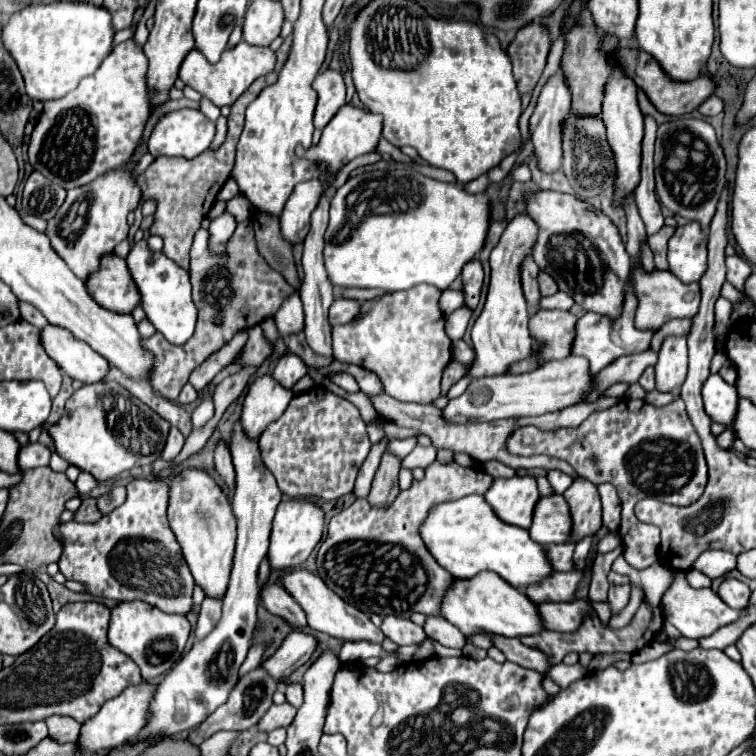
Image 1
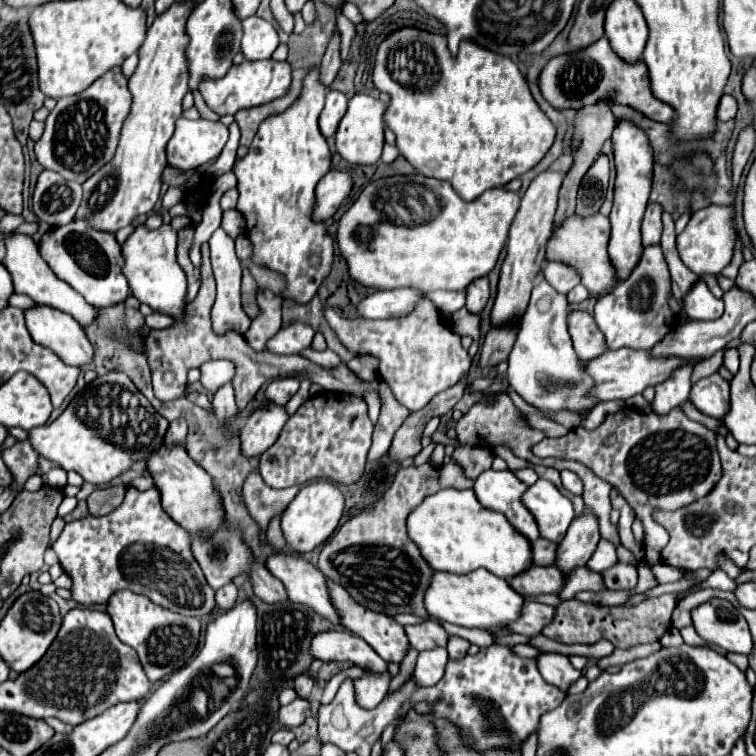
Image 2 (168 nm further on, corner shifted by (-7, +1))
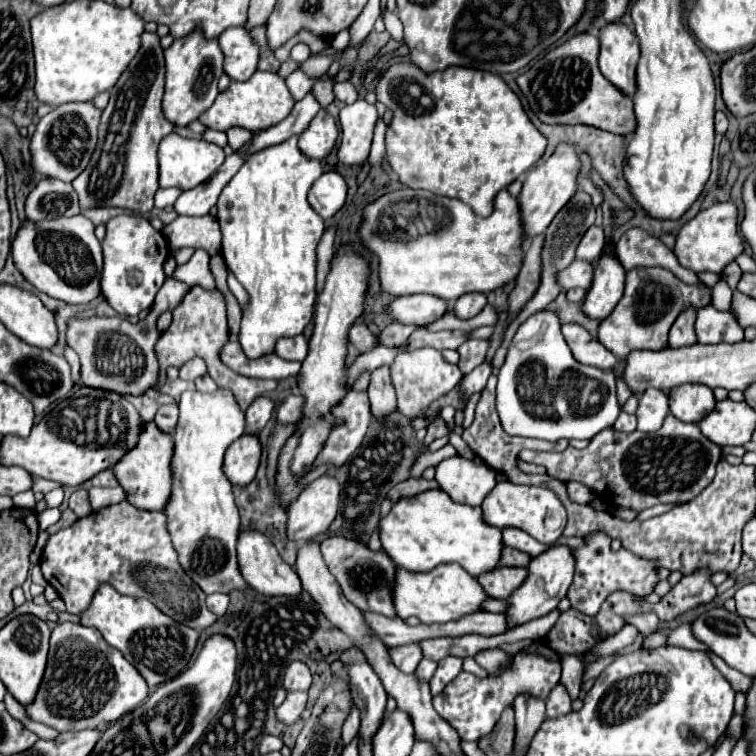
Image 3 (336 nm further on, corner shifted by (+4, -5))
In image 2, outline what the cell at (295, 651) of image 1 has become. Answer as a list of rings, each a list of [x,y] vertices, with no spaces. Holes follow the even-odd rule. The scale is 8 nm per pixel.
[[[347,631],[319,633],[311,641],[311,655],[321,661],[351,661],[367,675],[387,673],[387,663],[363,639]]]

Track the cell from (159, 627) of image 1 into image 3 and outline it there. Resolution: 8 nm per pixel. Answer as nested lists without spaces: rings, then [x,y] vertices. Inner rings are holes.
[[[104,585],[96,591],[90,609],[80,615],[80,623],[98,629],[106,643],[118,649],[138,669],[138,673],[150,687],[156,687],[180,675],[188,667],[198,641],[198,631],[194,631],[192,627],[172,621],[146,599],[120,595],[110,585]]]

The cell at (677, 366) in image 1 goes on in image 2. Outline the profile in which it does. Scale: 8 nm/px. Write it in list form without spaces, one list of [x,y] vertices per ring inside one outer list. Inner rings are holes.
[[[683,367],[683,371],[675,371],[667,383],[661,383],[655,387],[655,399],[653,399],[653,413],[667,415],[673,407],[679,407],[683,401],[687,401],[691,391],[691,371]]]

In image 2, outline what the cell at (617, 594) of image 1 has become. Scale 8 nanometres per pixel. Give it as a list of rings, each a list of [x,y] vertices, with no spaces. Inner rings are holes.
[[[617,561],[613,567],[601,571],[601,577],[609,590],[629,590],[637,585],[638,569],[631,563]]]

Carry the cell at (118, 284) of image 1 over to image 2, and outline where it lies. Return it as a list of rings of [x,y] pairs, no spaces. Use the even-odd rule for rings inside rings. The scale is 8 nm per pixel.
[[[73,219],[67,225],[51,227],[41,237],[39,251],[51,271],[55,271],[61,281],[69,283],[93,307],[111,307],[125,301],[131,293],[127,279],[121,273],[121,245],[115,241],[113,233],[91,227],[87,219]]]

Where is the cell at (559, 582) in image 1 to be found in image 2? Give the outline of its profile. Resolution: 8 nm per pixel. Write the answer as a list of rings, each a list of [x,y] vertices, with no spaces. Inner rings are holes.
[[[533,565],[533,567],[525,569],[521,575],[515,575],[509,581],[509,585],[519,595],[539,595],[539,593],[559,595],[565,585],[565,577],[555,565],[549,565],[549,567]]]

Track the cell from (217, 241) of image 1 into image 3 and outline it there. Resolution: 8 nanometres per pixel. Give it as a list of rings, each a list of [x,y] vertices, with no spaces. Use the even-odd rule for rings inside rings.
[[[196,249],[192,259],[174,271],[174,277],[190,287],[200,285],[206,291],[216,291],[216,281],[210,269],[210,255],[204,253],[204,249]]]

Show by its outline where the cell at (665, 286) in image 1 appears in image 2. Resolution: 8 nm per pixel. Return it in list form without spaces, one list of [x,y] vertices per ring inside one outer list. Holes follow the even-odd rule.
[[[697,281],[697,285],[691,287],[691,291],[685,297],[685,311],[695,321],[709,321],[719,319],[723,315],[723,301],[717,299],[703,281]]]

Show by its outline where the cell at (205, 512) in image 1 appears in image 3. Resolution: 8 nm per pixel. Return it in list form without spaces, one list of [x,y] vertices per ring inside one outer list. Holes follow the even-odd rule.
[[[146,423],[138,445],[116,463],[114,473],[126,491],[126,499],[132,501],[134,507],[164,511],[164,505],[168,505],[168,493],[172,493],[172,435],[162,433],[154,423]]]

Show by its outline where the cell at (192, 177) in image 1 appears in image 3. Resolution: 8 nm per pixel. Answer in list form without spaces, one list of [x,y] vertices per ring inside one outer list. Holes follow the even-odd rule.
[[[232,127],[232,129],[228,129],[226,131],[228,145],[233,149],[233,151],[237,151],[250,137],[252,137],[252,133],[248,133],[248,129],[240,129],[240,127]]]

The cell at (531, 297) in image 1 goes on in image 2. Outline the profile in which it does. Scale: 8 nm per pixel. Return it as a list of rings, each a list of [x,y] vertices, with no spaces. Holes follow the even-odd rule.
[[[537,283],[521,319],[515,347],[509,355],[507,383],[529,405],[545,415],[553,415],[559,411],[587,415],[599,403],[599,399],[589,395],[591,387],[595,387],[595,381],[585,371],[585,361],[581,361],[573,349],[571,335],[567,331],[567,315],[567,297],[555,291],[549,283]]]

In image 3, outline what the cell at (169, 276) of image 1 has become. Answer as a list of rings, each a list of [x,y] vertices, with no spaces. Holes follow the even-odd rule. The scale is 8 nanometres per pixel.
[[[118,215],[108,221],[104,249],[104,273],[102,273],[102,295],[116,309],[118,315],[130,317],[148,309],[154,303],[158,289],[162,287],[164,261],[170,255],[170,247],[160,231],[156,231],[142,215]]]

